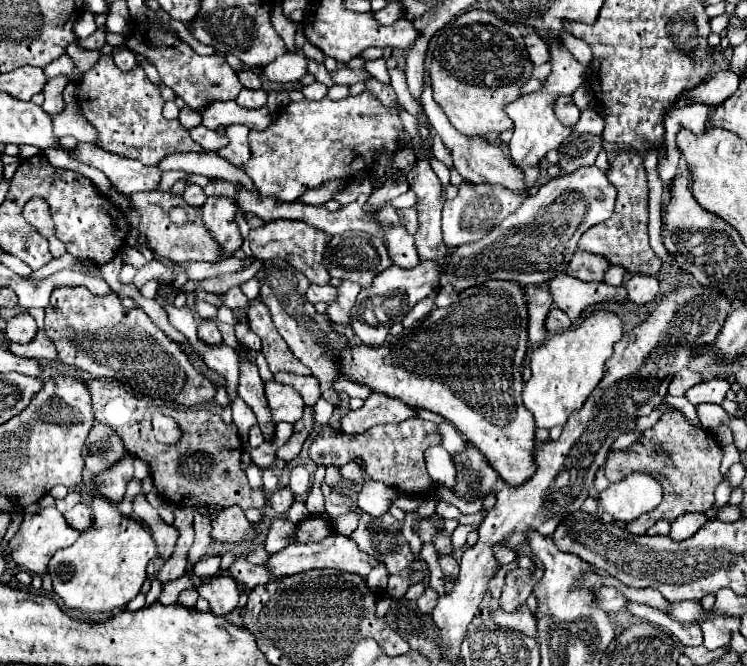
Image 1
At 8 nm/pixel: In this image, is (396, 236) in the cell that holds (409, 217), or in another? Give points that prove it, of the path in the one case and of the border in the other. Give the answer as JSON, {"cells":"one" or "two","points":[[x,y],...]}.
{"cells":"two","points":[[399,223],[411,236],[414,236]]}

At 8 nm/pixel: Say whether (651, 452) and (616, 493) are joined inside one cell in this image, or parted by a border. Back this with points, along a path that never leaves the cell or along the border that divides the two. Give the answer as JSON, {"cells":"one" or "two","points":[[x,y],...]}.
{"cells":"two","points":[[609,484],[620,482],[626,475],[633,472],[649,473],[652,474],[652,477],[659,480],[664,488],[662,501]]}

